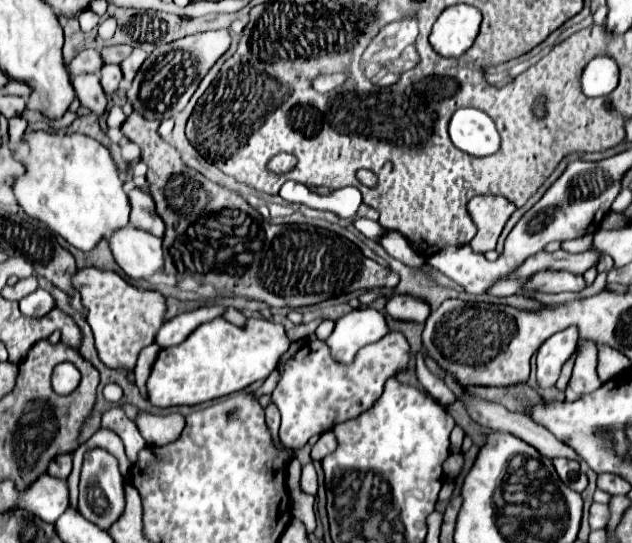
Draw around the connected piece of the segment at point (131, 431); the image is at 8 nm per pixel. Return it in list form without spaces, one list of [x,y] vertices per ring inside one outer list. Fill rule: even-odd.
[[[113,407],[103,415],[103,423],[105,429],[117,433],[125,445],[125,453],[129,457],[129,461],[137,461],[137,453],[141,449],[145,449],[145,439],[141,437],[141,433],[137,431],[137,425],[123,413],[121,407]]]

